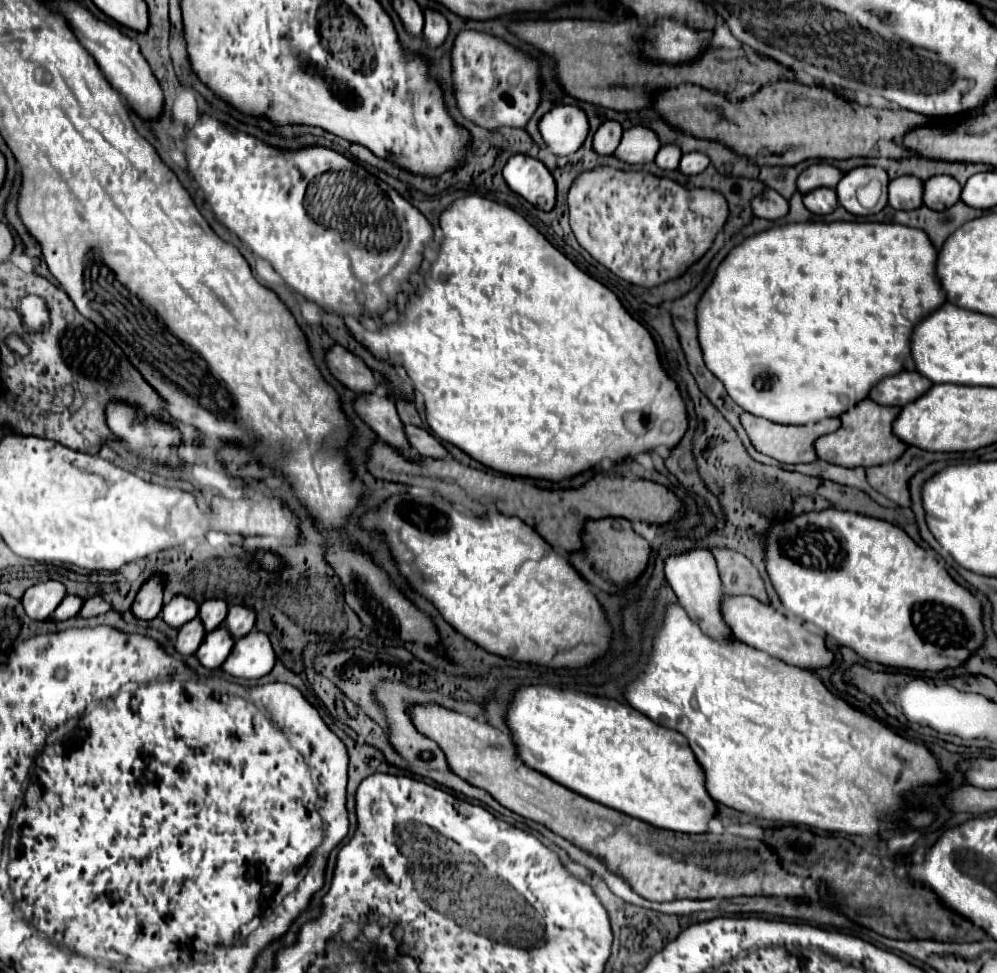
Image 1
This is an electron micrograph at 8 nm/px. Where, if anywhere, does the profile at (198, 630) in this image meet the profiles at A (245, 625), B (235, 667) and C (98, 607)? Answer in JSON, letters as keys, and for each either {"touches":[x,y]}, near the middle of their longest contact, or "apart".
{"A":"apart","B":"apart","C":"apart"}

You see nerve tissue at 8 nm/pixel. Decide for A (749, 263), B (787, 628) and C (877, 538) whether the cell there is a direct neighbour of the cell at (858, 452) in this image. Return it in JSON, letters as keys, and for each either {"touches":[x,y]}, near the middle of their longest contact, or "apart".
{"A":{"touches":[853,407]},"B":"apart","C":"apart"}

